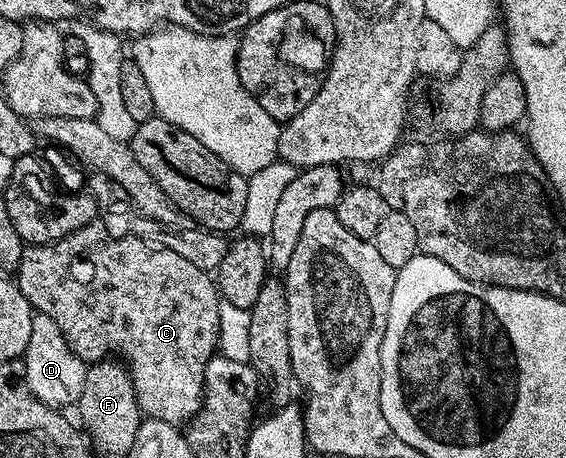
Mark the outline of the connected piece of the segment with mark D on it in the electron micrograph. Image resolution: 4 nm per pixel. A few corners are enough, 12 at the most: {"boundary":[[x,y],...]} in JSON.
{"boundary":[[34,314],[23,358],[39,401],[72,408],[87,364],[51,317]]}

